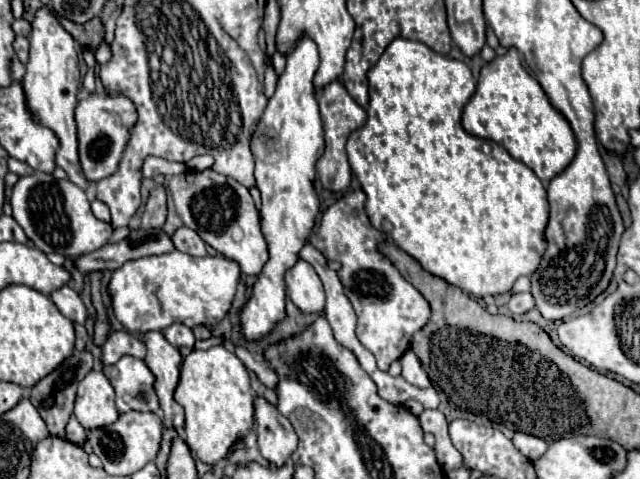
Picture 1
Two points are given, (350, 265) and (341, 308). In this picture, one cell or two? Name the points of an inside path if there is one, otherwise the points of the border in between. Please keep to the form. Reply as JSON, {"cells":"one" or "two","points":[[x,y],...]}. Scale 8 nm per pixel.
{"cells":"two","points":[[337,272],[343,284],[343,293],[349,299],[357,314],[357,339],[375,356],[377,367],[380,370]]}

